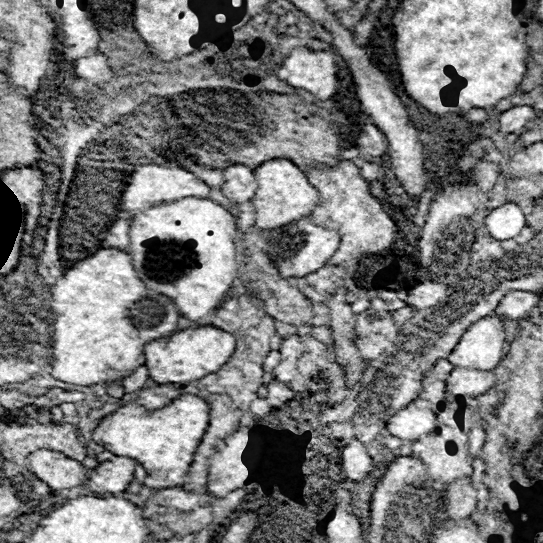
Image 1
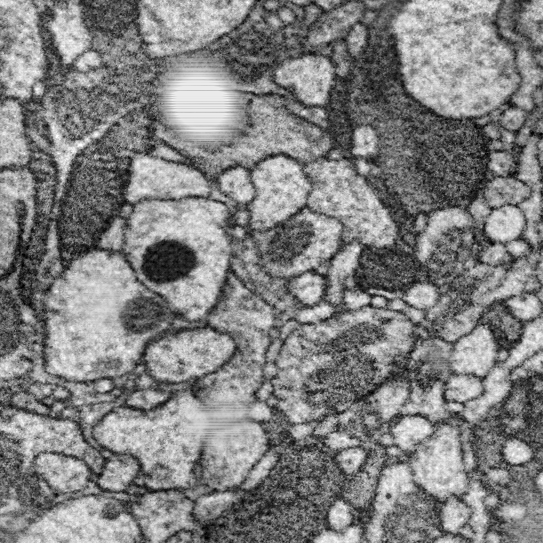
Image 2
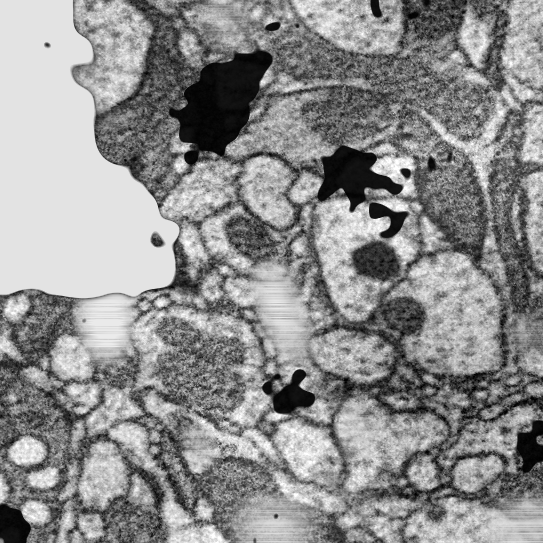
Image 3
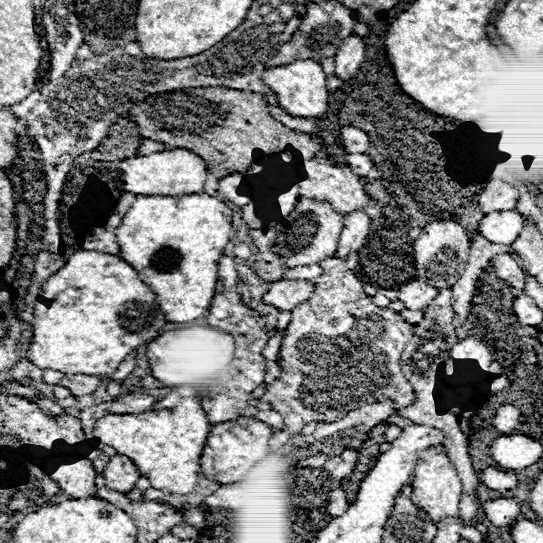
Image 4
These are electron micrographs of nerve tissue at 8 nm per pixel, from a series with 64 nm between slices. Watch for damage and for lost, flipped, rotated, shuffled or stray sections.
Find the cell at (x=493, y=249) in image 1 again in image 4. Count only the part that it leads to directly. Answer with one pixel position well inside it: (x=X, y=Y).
(x=507, y=269)

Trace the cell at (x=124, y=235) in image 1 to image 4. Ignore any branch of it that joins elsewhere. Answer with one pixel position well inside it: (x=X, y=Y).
(x=104, y=238)

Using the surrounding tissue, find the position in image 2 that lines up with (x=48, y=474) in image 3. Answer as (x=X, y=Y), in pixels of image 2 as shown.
(x=494, y=474)

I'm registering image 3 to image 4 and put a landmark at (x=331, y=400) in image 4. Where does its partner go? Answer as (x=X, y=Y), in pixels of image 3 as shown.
(x=211, y=400)

